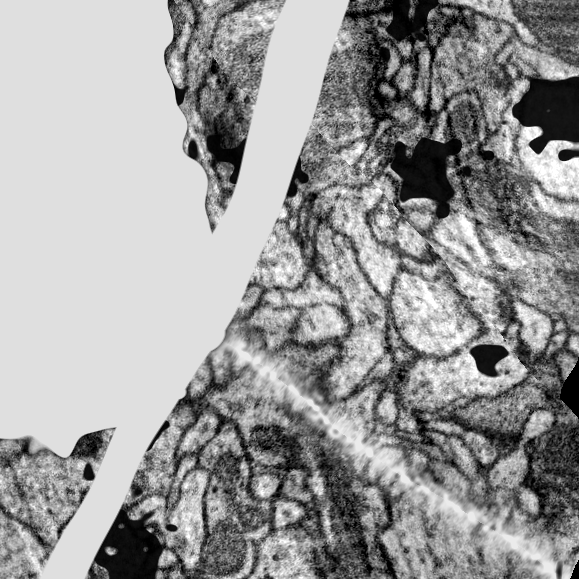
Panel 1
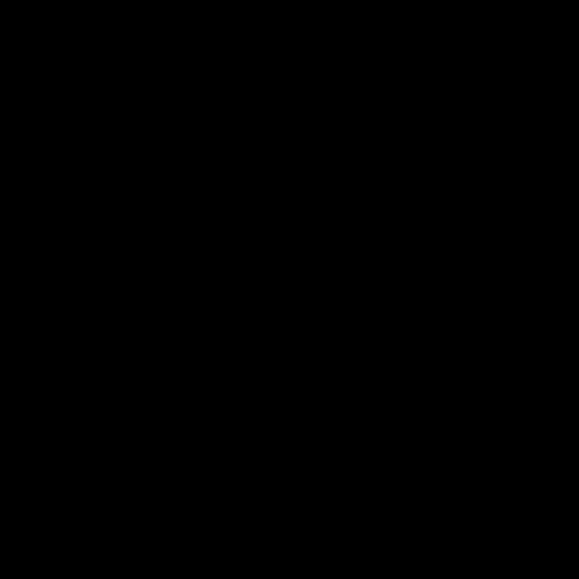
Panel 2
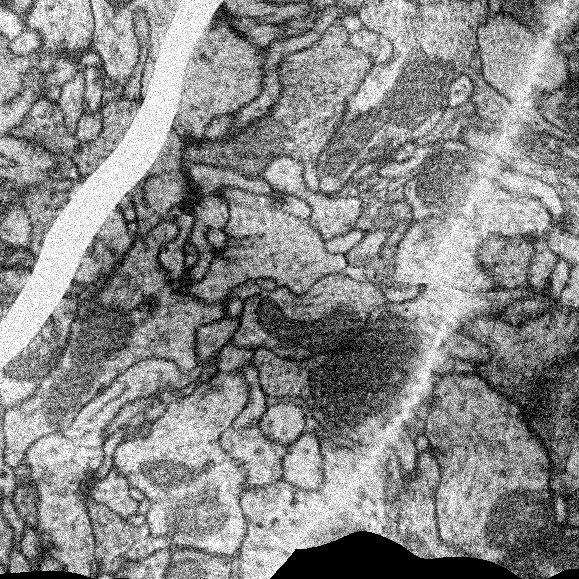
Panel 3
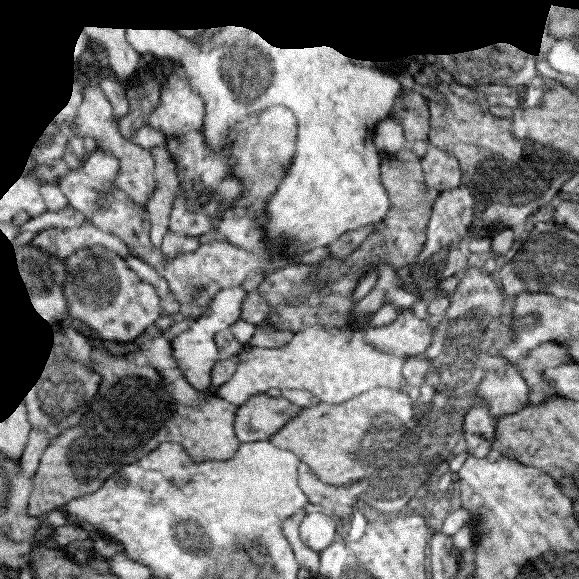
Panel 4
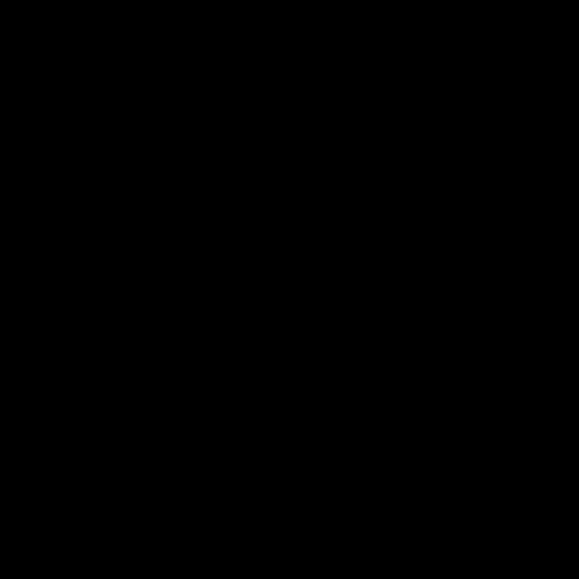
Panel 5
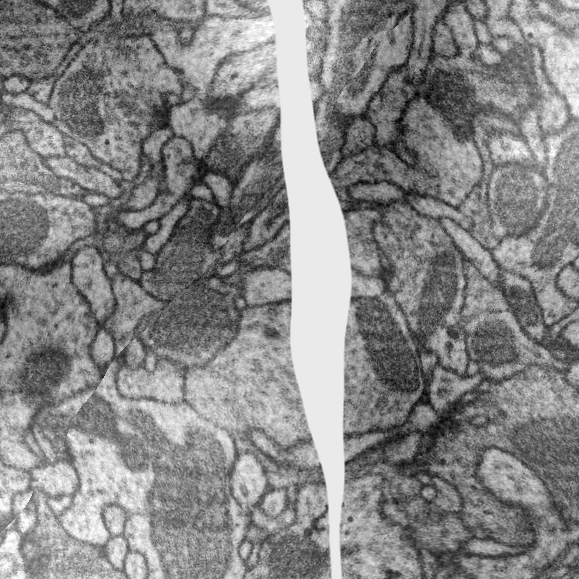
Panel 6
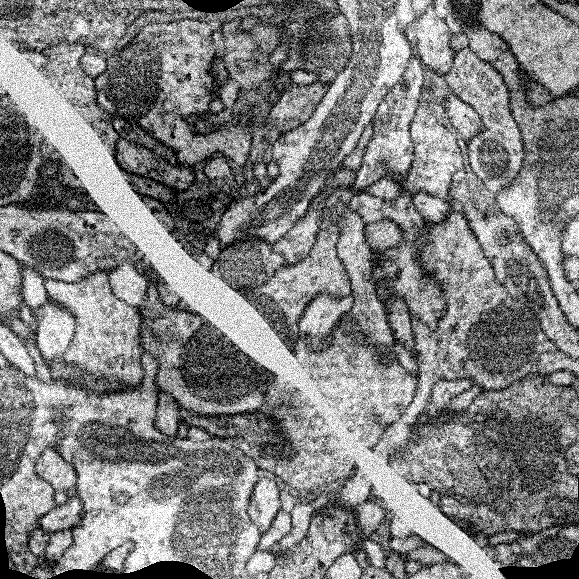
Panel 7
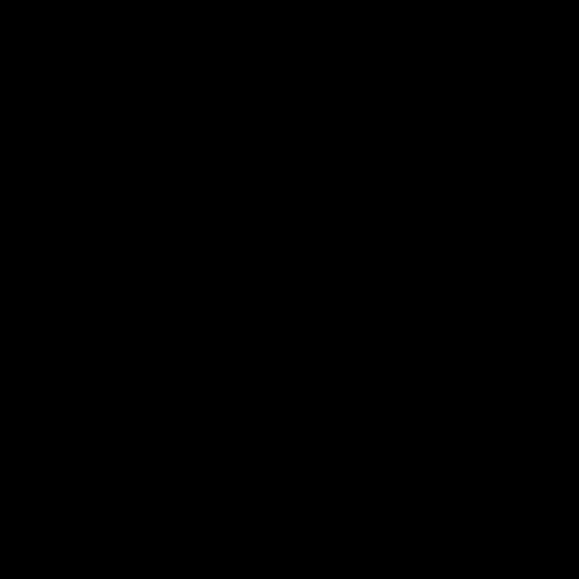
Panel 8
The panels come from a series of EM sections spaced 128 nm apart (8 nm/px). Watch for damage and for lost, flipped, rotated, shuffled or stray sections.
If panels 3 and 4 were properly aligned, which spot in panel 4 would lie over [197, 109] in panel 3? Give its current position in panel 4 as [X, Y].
[315, 227]

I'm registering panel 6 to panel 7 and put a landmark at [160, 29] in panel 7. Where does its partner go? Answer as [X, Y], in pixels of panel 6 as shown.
[104, 58]

